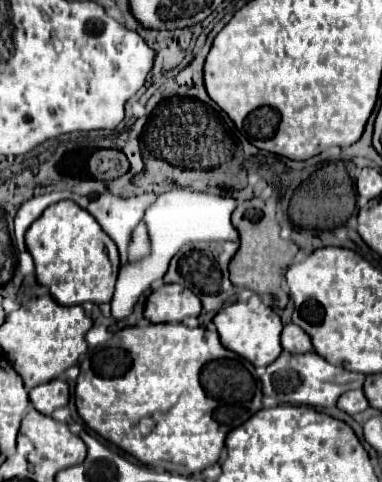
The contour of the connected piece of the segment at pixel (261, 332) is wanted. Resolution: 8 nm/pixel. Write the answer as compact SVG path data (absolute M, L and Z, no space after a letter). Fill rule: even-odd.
M252 295L248 301L240 301L240 303L224 307L214 317L214 325L218 329L222 345L226 349L238 353L240 357L248 359L256 367L270 365L282 353L282 345L280 345L282 321L280 321L278 313L272 307L268 307L266 303L262 303L262 299L258 295Z

